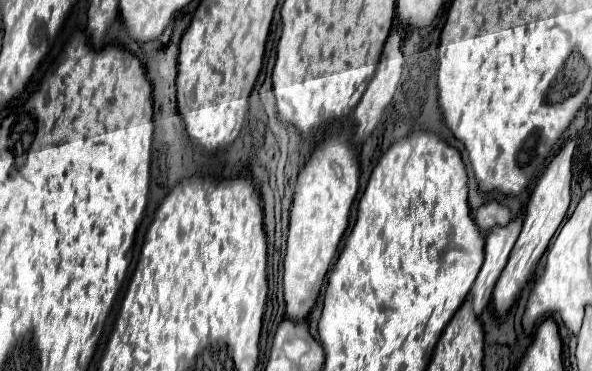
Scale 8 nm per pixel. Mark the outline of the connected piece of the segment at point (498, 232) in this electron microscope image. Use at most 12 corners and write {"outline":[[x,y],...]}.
{"outline":[[522,219],[488,231],[484,265],[470,289],[476,315],[520,235]]}

